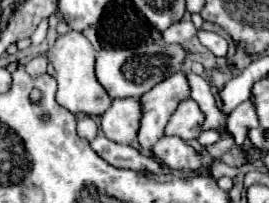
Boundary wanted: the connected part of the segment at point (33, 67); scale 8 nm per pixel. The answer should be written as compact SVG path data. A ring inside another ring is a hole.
M38 56L38 58L34 58L34 60L30 60L30 62L26 64L26 72L28 72L32 78L38 78L40 74L46 72L46 64L48 64L48 60L46 60L44 56Z

